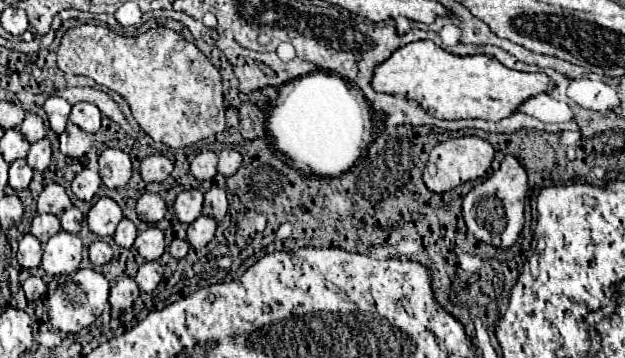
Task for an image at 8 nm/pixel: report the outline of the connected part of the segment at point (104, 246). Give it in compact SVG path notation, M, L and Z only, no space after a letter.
M104 240L92 242L88 250L90 250L90 262L94 266L102 266L112 258L112 246L108 242L104 242Z

